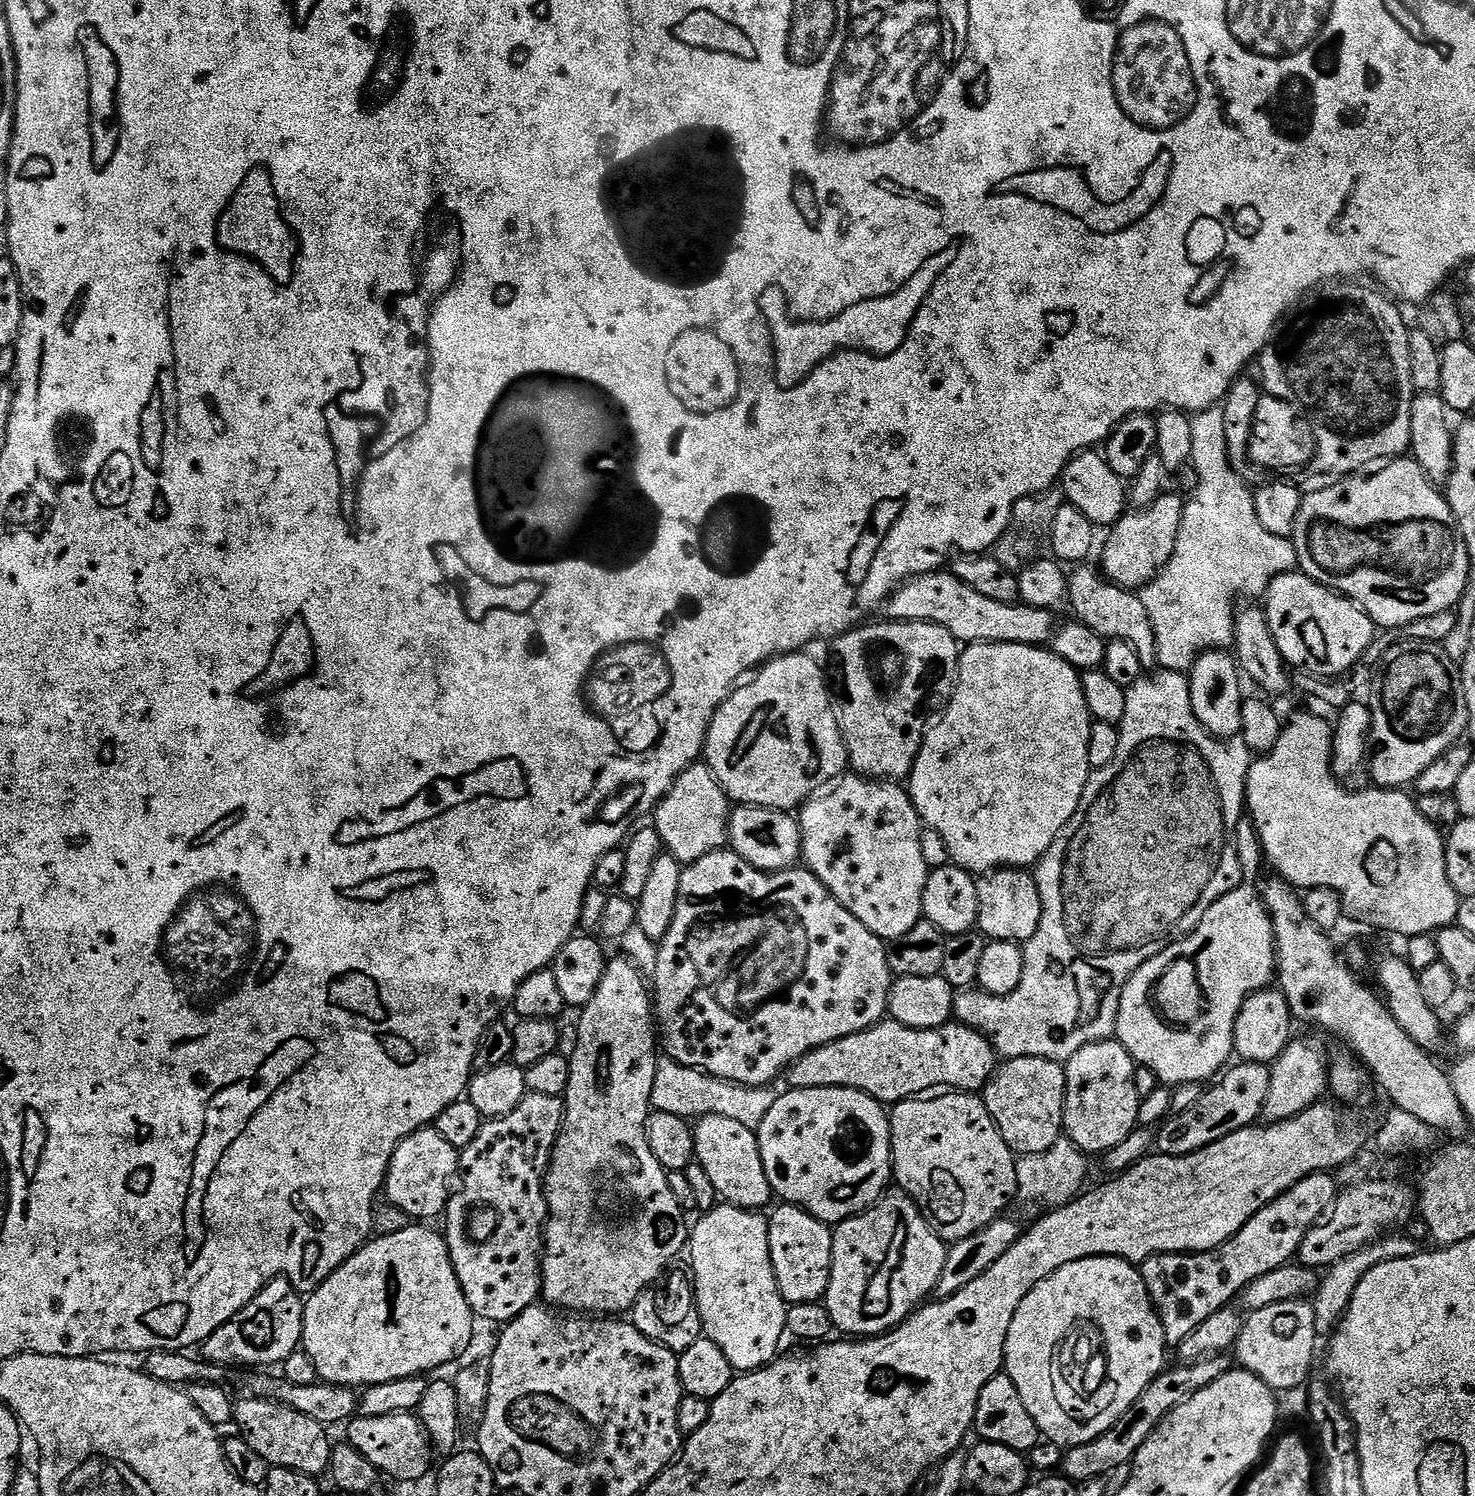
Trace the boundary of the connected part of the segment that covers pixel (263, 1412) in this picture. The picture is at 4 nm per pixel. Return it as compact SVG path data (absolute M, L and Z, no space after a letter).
M244 1398L244 1401L237 1403L234 1408L234 1424L238 1429L238 1435L246 1442L250 1442L250 1447L257 1454L262 1454L262 1458L266 1458L266 1462L273 1468L289 1468L290 1470L298 1470L305 1472L308 1476L317 1478L323 1477L329 1471L328 1463L332 1457L333 1441L328 1441L329 1429L323 1424L314 1422L314 1418L306 1418L306 1414L298 1414L298 1410L294 1410L285 1404L279 1404L273 1400L262 1400L259 1398Z

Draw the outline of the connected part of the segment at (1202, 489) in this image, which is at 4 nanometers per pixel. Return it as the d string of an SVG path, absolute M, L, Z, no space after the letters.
M1223 407L1208 408L1191 417L1194 430L1191 466L1197 472L1196 487L1191 489L1178 530L1178 542L1170 562L1139 593L1154 626L1156 662L1163 671L1187 673L1199 653L1224 650L1233 643L1234 622L1239 596L1263 597L1270 582L1287 572L1297 571L1296 548L1287 536L1270 534L1258 522L1254 492L1232 468L1226 446L1226 418Z

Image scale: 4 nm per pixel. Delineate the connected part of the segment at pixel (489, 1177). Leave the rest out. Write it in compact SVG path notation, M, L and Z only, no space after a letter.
M529 1092L514 1110L510 1110L510 1114L497 1120L485 1119L478 1130L478 1138L460 1152L458 1187L448 1201L442 1232L448 1242L454 1274L458 1274L462 1294L466 1294L466 1302L477 1321L493 1320L499 1326L507 1325L541 1299L540 1267L544 1226L548 1222L544 1176L548 1173L563 1121L564 1101L561 1097Z

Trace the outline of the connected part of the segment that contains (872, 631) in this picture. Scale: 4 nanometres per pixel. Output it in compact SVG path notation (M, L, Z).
M872 623L853 627L831 641L830 688L834 693L834 707L840 717L840 732L844 736L851 771L870 780L900 782L912 775L912 767L930 724L928 715L932 712L932 704L952 698L962 648L945 628L937 624Z

